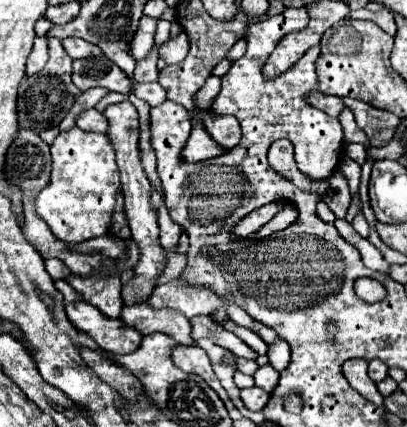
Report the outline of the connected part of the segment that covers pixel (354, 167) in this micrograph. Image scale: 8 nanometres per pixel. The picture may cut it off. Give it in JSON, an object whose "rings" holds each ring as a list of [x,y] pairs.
{"rings":[[[343,157],[343,161],[341,161],[341,165],[339,165],[339,169],[343,171],[343,175],[347,177],[347,181],[349,181],[349,187],[351,187],[351,193],[357,193],[357,189],[359,189],[359,175],[361,175],[361,165],[359,163],[355,163],[351,157]]]}

